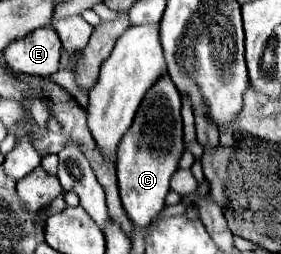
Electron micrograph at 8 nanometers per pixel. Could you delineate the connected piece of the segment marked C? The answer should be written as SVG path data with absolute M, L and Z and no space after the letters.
M164 73L144 95L132 127L118 145L116 161L117 184L122 205L136 227L148 227L164 207L164 197L170 191L170 177L178 167L178 157L184 151L180 95L170 75Z

